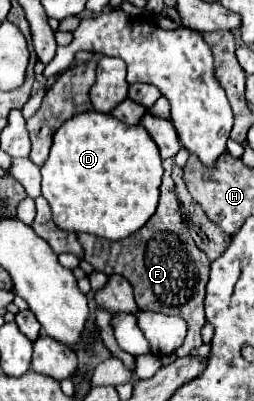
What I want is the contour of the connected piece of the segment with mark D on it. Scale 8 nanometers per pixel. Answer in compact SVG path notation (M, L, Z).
M89 110L69 118L55 132L51 154L41 168L41 176L43 196L47 198L53 210L53 220L59 228L67 232L87 232L107 240L121 240L139 230L153 216L159 200L163 168L159 150L143 126L127 126L111 114Z

